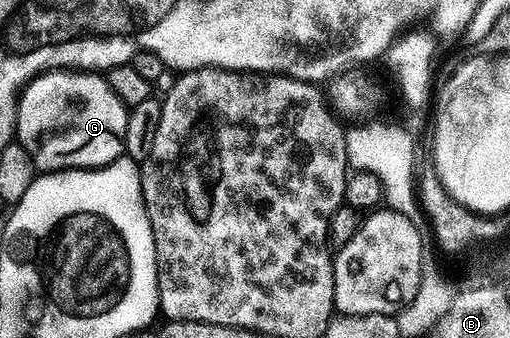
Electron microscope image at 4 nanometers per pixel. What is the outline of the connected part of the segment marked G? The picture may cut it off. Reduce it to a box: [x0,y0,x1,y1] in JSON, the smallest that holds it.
[16,71,129,173]

